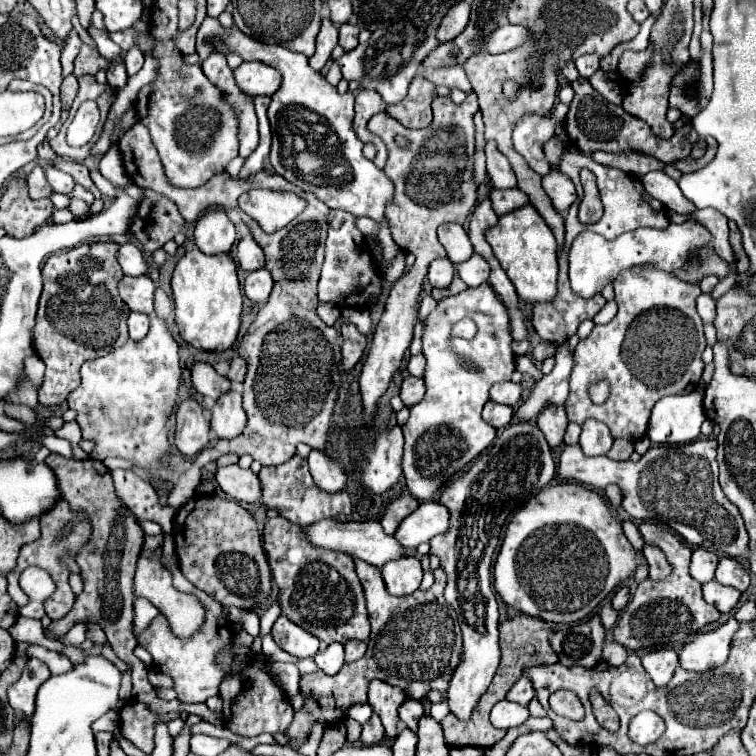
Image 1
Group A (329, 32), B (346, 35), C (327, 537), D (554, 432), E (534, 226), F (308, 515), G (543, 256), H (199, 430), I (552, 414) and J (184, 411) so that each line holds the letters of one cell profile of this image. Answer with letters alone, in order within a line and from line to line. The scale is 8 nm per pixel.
A
B
C
D I
E G
F
H J

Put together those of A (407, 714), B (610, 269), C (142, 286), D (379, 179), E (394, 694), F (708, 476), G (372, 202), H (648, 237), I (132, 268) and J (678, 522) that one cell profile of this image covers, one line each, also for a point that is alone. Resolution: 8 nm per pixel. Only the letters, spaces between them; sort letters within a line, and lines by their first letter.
A
B H
C
D G
E
F J
I

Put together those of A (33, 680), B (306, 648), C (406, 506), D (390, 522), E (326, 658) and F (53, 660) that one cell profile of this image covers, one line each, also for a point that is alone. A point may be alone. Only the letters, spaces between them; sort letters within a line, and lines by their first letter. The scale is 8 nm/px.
A
B
C D
E
F

